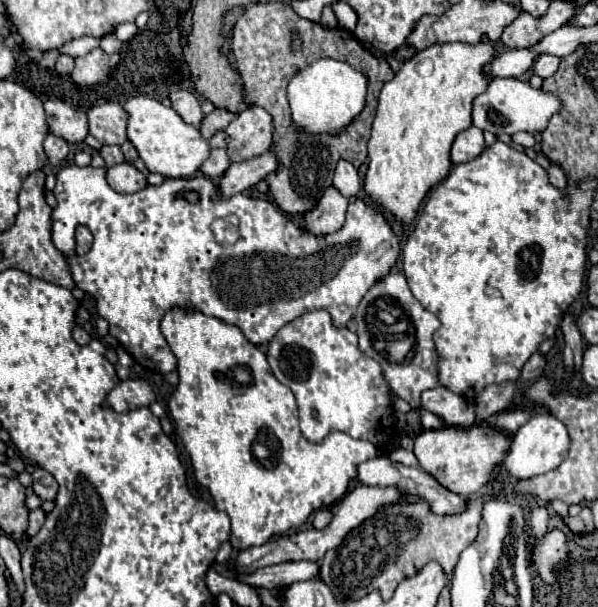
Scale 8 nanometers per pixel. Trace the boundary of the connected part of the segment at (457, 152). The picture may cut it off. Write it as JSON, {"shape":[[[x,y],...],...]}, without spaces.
{"shape":[[[475,125],[461,131],[457,137],[455,137],[455,143],[453,143],[453,149],[451,149],[451,161],[457,165],[457,163],[467,163],[467,161],[473,161],[477,159],[485,149],[485,141],[483,141],[483,131],[477,129]]]}

